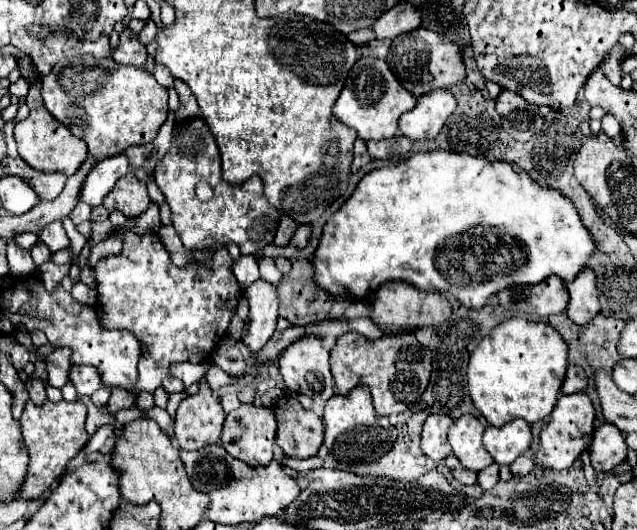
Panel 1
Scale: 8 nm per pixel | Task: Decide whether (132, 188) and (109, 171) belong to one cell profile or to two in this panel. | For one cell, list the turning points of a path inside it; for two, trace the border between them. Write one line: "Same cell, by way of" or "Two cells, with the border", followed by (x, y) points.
Two cells, with the border (102, 205), (103, 198), (113, 189), (116, 181), (133, 170)

